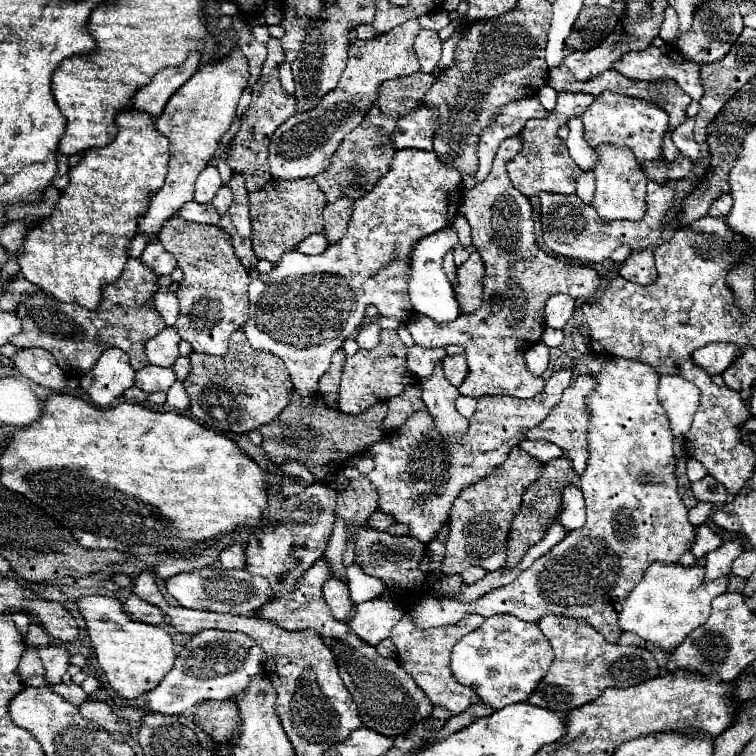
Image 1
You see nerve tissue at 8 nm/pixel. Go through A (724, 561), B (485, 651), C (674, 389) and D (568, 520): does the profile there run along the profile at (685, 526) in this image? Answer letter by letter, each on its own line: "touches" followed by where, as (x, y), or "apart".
A: apart
B: touches (513, 616)
C: touches (664, 408)
D: touches (584, 509)

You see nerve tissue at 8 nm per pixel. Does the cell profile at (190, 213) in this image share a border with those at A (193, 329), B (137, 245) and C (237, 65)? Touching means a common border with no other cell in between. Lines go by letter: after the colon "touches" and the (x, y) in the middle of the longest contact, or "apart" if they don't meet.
A: touches (196, 222)
B: apart
C: touches (183, 205)

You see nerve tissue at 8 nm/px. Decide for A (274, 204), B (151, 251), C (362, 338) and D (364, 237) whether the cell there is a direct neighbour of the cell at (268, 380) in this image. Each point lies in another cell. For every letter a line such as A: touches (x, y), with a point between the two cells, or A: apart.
A: apart
B: apart
C: apart
D: touches (272, 353)

